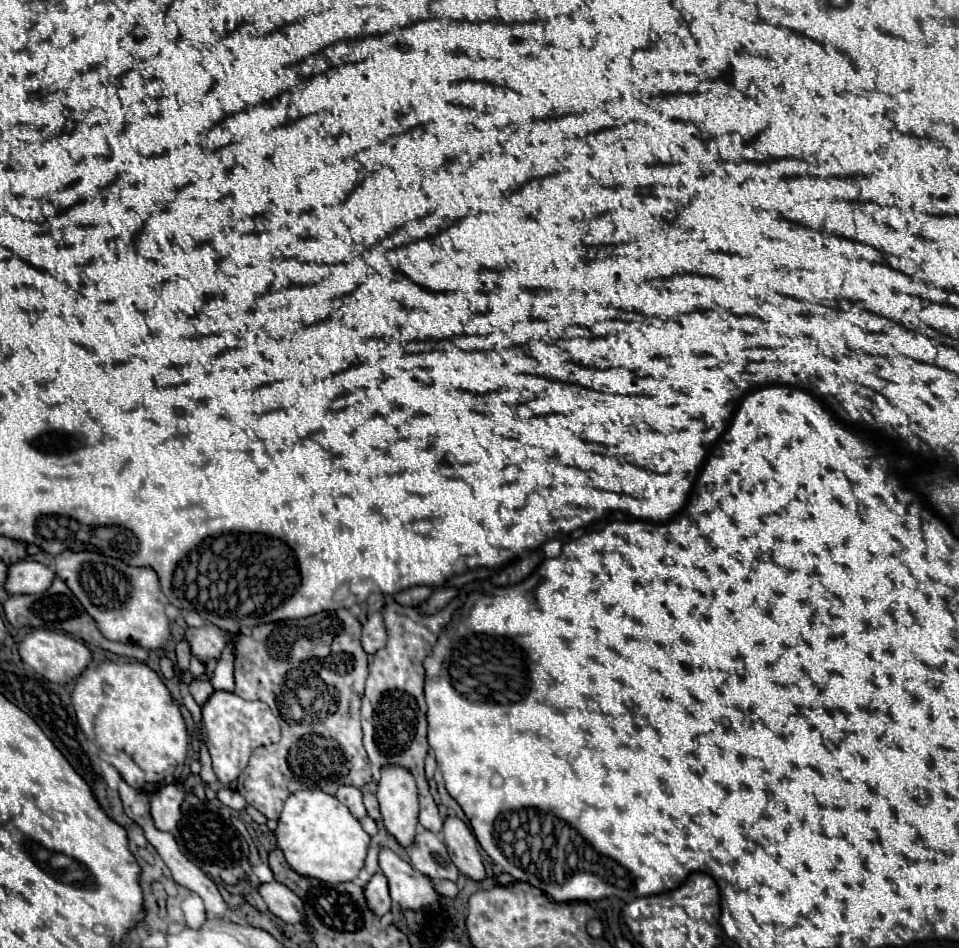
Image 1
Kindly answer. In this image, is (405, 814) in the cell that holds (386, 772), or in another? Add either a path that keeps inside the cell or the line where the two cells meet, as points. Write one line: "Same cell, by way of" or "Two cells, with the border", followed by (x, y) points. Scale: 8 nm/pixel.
Same cell, by way of (408, 810)

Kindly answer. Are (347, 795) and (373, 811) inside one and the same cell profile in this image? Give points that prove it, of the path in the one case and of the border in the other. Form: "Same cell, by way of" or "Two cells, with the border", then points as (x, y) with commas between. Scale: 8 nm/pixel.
Two cells, with the border (363, 790), (362, 800), (365, 809), (367, 810), (367, 816)

